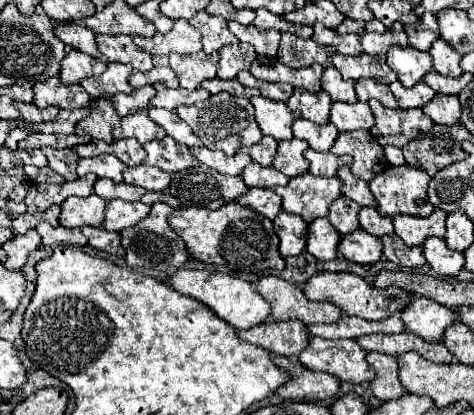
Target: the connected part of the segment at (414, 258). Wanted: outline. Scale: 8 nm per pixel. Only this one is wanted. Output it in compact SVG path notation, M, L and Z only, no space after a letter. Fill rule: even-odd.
M385 235L381 237L381 241L383 241L383 255L391 263L397 263L403 269L419 269L425 265L423 247L409 247L397 235Z

